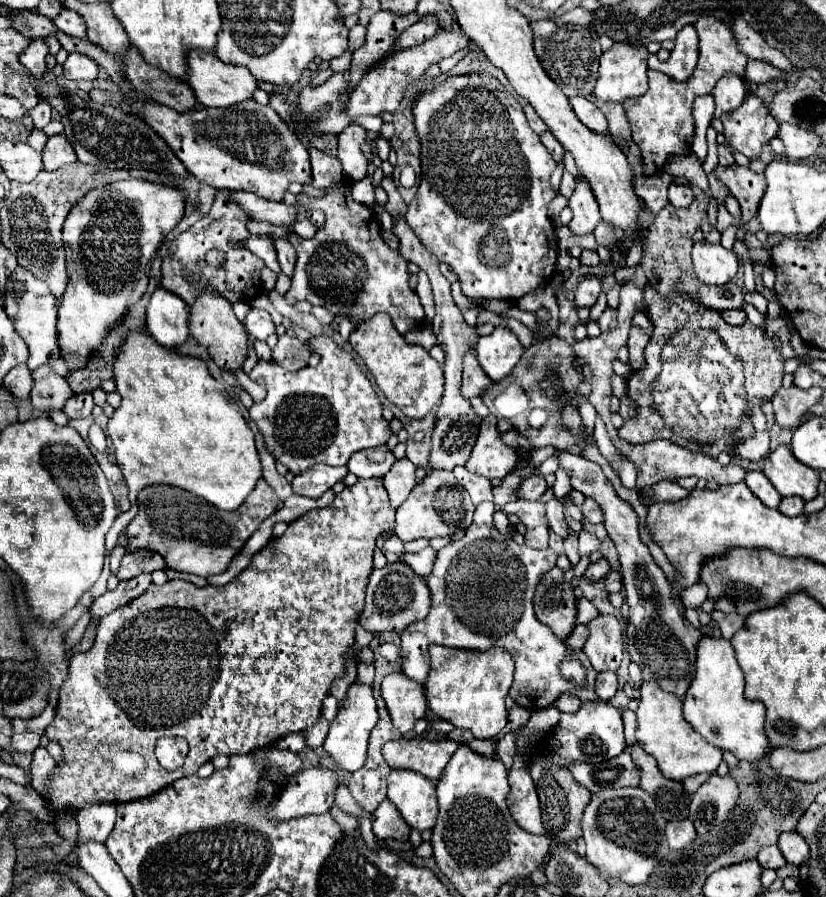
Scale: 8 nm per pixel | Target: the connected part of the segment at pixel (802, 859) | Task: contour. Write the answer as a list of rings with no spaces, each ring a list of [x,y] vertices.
[[[797,831],[781,833],[777,845],[779,845],[783,857],[787,859],[787,863],[793,863],[793,865],[807,863],[807,859],[809,859],[809,845],[805,843],[805,839]]]

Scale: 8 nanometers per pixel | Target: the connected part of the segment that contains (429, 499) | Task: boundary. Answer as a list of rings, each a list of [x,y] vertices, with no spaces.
[[[431,471],[407,497],[407,501],[397,509],[395,535],[407,543],[413,539],[433,539],[433,537],[449,537],[459,531],[465,531],[471,525],[475,505],[471,503],[467,491],[455,485],[455,477],[451,471]]]

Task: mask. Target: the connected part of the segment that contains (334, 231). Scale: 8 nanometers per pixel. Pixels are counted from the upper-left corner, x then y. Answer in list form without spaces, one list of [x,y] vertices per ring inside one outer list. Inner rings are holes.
[[[343,177],[343,181],[329,185],[323,197],[309,197],[305,193],[297,195],[297,209],[321,209],[325,213],[325,223],[317,229],[313,239],[301,239],[293,227],[285,227],[287,241],[291,241],[297,251],[291,289],[285,299],[289,305],[309,301],[311,305],[325,307],[335,317],[355,319],[355,325],[361,325],[375,313],[385,311],[391,315],[395,329],[405,335],[419,329],[425,319],[423,305],[407,283],[407,261],[385,245],[381,239],[377,211],[357,203],[351,197],[351,189],[353,183]]]

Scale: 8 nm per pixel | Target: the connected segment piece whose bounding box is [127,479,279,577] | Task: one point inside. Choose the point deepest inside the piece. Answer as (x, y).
(194, 537)

